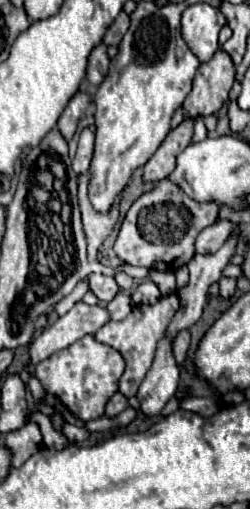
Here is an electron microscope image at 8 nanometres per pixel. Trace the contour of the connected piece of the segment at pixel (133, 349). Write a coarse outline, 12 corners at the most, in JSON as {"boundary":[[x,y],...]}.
{"boundary":[[177,296],[135,306],[93,336],[125,358],[119,392],[137,396]]}

